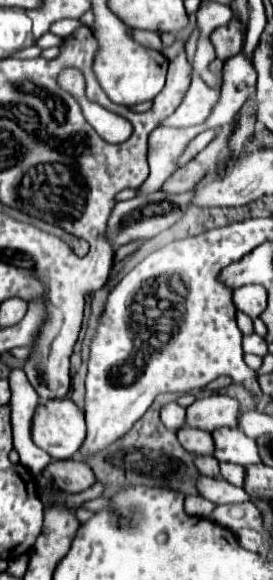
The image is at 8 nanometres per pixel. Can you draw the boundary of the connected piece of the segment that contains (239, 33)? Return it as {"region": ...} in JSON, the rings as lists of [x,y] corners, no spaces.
{"region":[[[234,16],[226,26],[216,28],[210,34],[212,46],[216,50],[216,58],[226,62],[228,58],[236,56],[244,46],[244,34],[246,34],[246,22]]]}

